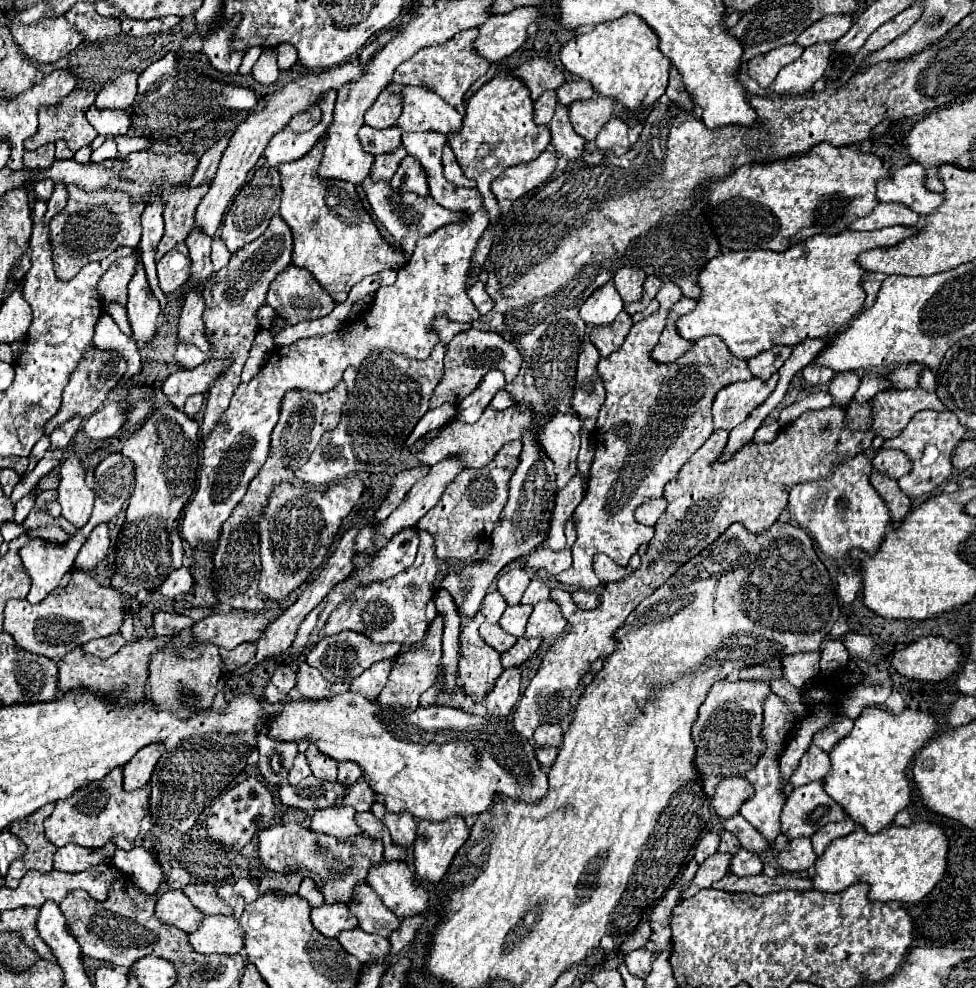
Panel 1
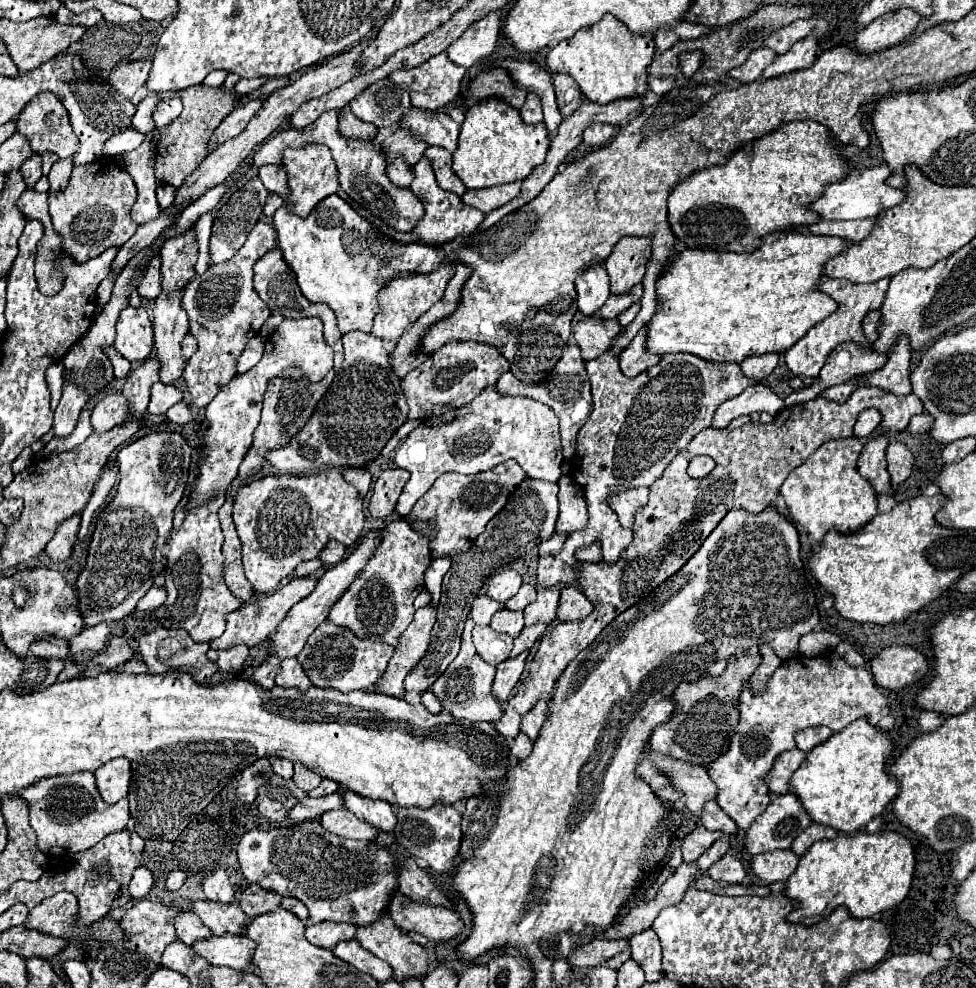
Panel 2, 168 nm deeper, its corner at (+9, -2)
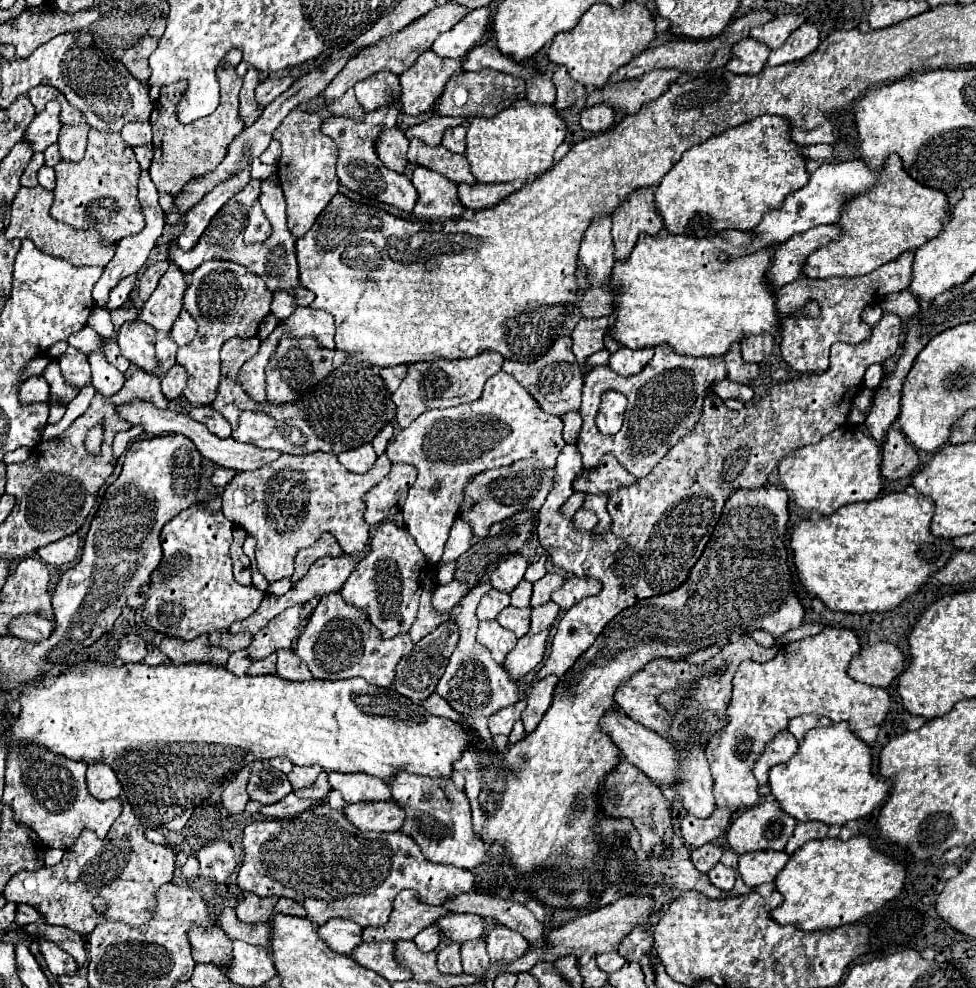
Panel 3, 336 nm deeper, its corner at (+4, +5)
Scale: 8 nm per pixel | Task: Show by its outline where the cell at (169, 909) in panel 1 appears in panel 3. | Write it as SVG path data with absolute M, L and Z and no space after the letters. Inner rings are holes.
M219 926L211 928L191 928L189 932L193 960L203 964L215 964L223 972L227 970L227 964L231 964L231 940Z

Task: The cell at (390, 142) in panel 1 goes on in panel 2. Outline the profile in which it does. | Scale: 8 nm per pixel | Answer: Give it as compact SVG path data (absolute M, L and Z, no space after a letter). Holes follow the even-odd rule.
M350 109L344 111L344 115L338 121L340 135L344 139L374 139L378 135L378 129L366 121L360 121L356 115L352 115Z

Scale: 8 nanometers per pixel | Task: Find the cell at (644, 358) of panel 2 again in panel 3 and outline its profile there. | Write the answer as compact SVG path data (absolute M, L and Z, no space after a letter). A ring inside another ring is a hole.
M621 346L615 354L609 356L609 366L621 376L631 376L631 374L639 374L643 366L651 360L651 356L653 350L629 350Z

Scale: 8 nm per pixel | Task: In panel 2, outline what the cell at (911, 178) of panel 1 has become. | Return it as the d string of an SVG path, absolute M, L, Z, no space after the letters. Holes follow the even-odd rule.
M886 163L878 165L878 167L870 167L870 169L852 169L850 175L840 181L840 183L832 183L824 189L824 195L812 203L812 209L816 213L822 215L822 219L828 221L844 221L844 219L864 219L864 217L876 217L882 211L896 207L898 203L902 203L902 199L906 199L906 193L902 189L894 189L886 183L886 179L890 177L890 167L886 167Z

